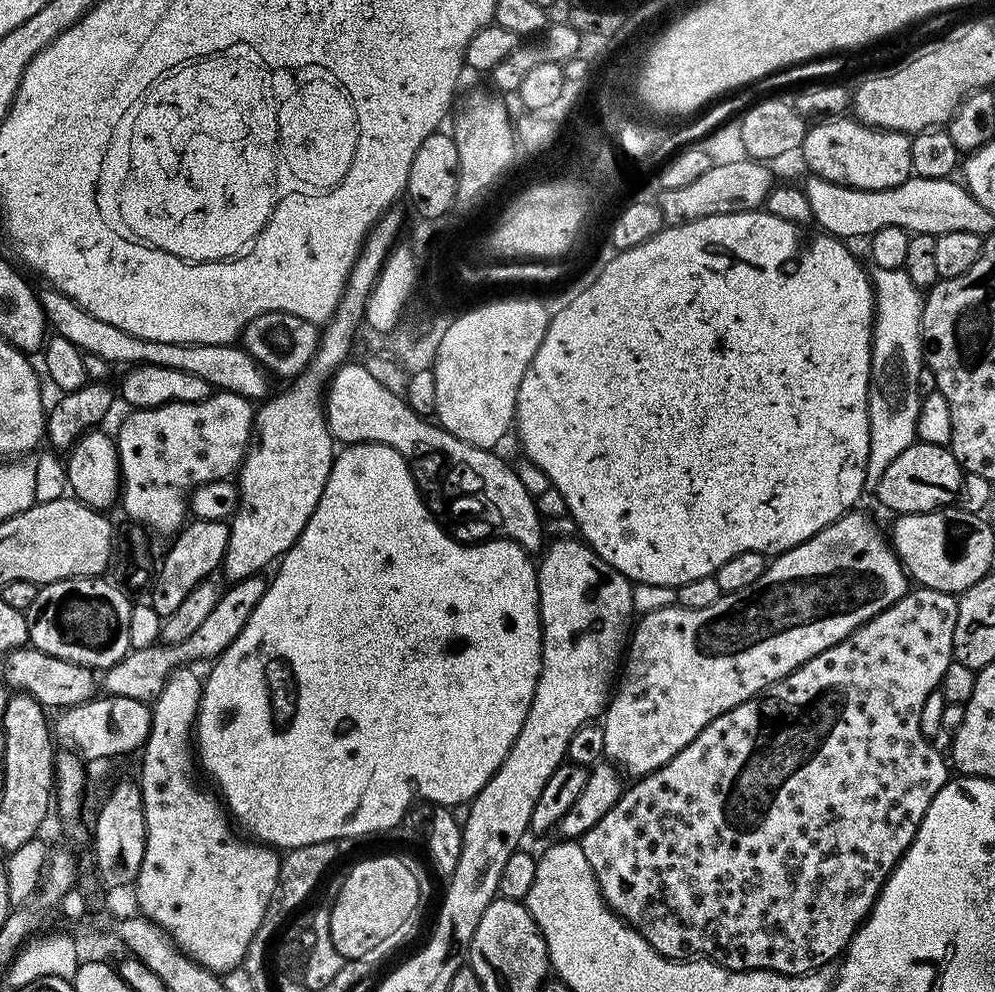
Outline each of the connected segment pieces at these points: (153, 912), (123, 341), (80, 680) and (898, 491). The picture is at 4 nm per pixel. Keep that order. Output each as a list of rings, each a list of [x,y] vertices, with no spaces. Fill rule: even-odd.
[[[188,666],[172,671],[151,705],[152,732],[139,757],[138,776],[145,804],[145,854],[134,890],[136,904],[140,907],[137,908],[139,915],[159,924],[168,939],[195,964],[211,972],[225,974],[241,967],[248,955],[250,942],[254,934],[258,934],[258,926],[262,926],[262,918],[274,894],[282,856],[275,847],[253,842],[243,835],[235,836],[232,833],[233,821],[223,803],[215,795],[212,797],[210,793],[203,792],[195,780],[198,768],[194,763],[194,729],[204,686],[201,677],[192,672],[195,671]]]
[[[47,289],[39,293],[39,299],[49,327],[57,335],[74,342],[80,351],[96,355],[107,364],[126,362],[125,364],[136,366],[141,364],[158,365],[163,368],[181,369],[183,372],[194,373],[207,381],[211,379],[211,375],[216,378],[226,375],[224,386],[227,391],[251,400],[262,400],[269,395],[269,377],[265,369],[243,347],[232,344],[226,349],[222,349],[218,345],[183,345],[141,339],[94,317],[91,312],[82,308],[74,299],[59,290]]]
[[[31,646],[7,653],[5,660],[8,661],[4,664],[3,683],[17,693],[28,693],[45,709],[63,710],[73,708],[79,704],[84,704],[97,695],[97,673],[81,664],[66,662],[62,658],[54,658],[50,654]]]
[[[911,444],[894,462],[885,464],[882,478],[875,481],[876,496],[892,514],[938,512],[955,505],[964,487],[966,473],[954,458],[951,447],[942,444]]]

